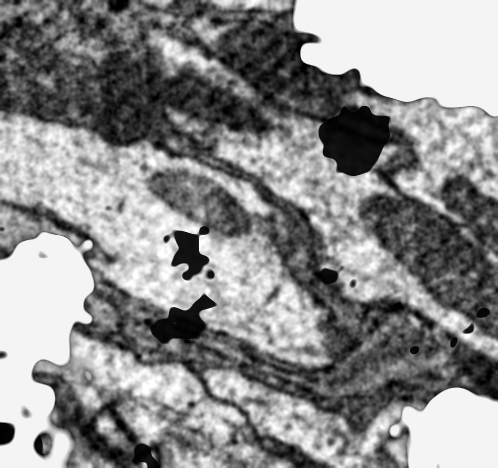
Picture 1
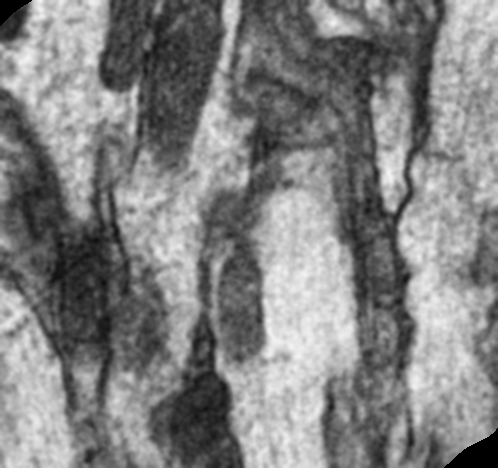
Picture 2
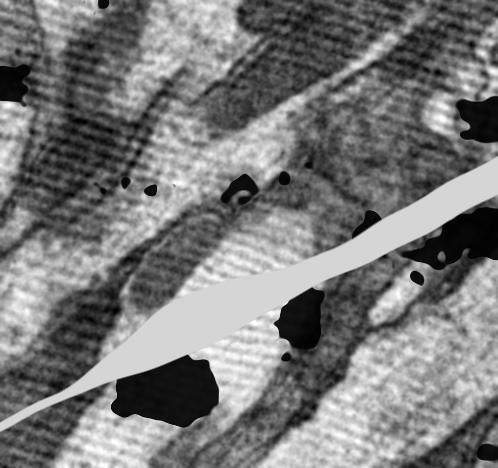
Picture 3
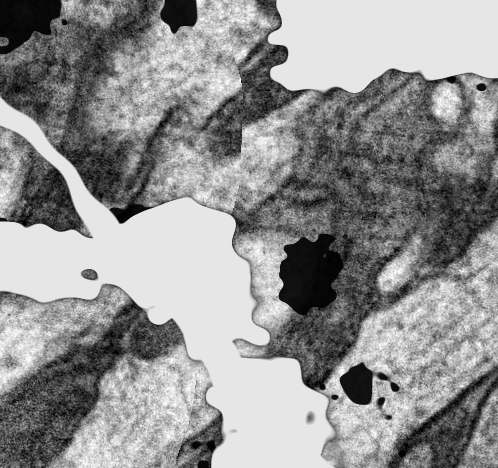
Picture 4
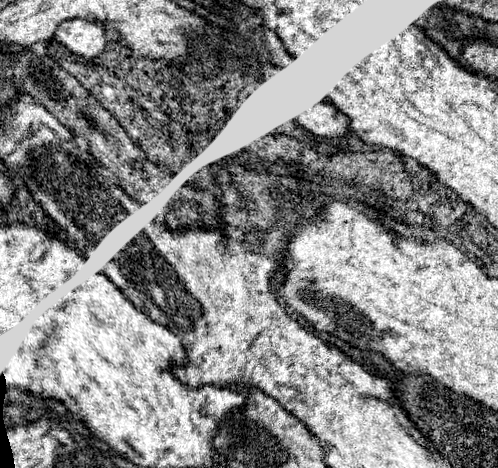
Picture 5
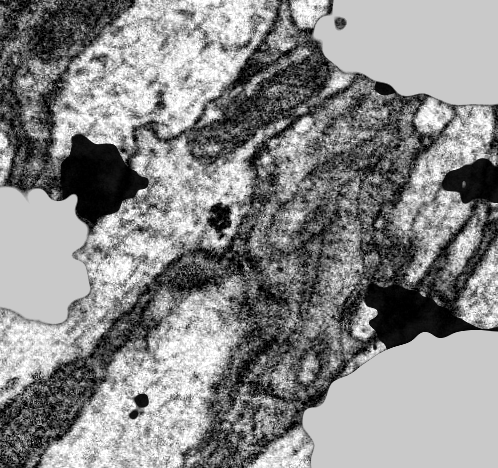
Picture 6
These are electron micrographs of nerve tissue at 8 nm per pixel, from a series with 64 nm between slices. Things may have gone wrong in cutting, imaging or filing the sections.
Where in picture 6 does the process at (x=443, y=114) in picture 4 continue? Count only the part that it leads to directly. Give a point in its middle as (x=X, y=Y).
(x=436, y=112)

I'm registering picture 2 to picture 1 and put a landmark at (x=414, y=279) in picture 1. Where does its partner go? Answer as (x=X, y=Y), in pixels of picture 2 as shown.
(x=212, y=67)

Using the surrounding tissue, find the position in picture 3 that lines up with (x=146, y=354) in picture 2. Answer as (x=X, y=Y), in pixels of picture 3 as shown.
(x=83, y=237)

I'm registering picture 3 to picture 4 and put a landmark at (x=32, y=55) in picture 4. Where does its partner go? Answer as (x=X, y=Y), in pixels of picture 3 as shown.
(x=15, y=48)

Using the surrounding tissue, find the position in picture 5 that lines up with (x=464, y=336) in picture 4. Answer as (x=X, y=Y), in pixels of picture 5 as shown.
(x=333, y=1)

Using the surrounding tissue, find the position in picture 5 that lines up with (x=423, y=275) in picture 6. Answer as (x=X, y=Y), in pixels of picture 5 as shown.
(x=250, y=40)

